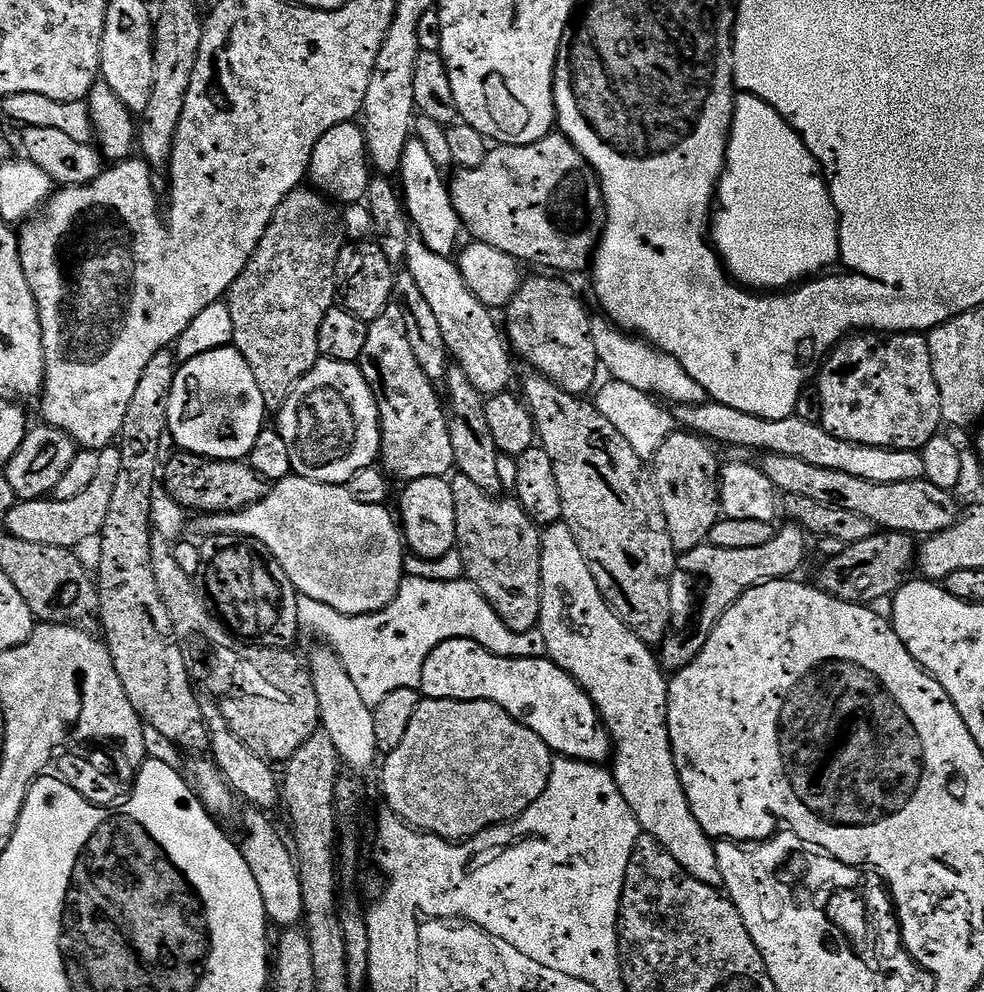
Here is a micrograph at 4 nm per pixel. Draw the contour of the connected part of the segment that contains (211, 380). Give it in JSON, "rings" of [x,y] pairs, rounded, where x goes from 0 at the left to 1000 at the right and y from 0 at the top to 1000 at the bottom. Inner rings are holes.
{"rings":[[[239,349],[201,357],[201,361],[193,361],[180,370],[169,432],[180,453],[214,464],[248,464],[270,429],[268,419],[266,393],[262,393],[258,376]]]}

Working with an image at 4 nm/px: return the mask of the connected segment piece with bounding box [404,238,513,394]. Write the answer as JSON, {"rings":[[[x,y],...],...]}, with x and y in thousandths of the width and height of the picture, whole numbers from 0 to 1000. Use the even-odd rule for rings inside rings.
{"rings":[[[416,241],[413,248],[413,272],[420,278],[434,307],[445,321],[446,332],[452,342],[458,362],[472,374],[474,381],[482,385],[487,395],[503,397],[511,395],[520,383],[520,363],[517,348],[510,338],[509,328],[501,316],[482,300],[467,275],[467,267],[452,255],[437,252],[427,241]]]}

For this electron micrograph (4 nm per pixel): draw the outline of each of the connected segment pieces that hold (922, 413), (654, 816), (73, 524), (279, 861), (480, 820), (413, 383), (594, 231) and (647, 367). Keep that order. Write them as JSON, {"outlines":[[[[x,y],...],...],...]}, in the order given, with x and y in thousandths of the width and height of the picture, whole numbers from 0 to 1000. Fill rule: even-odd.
{"outlines":[[[[885,333],[863,338],[841,356],[832,372],[832,379],[831,390],[835,401],[833,426],[843,433],[843,438],[848,438],[848,442],[876,450],[935,456],[941,446],[956,434],[957,409],[953,385],[949,385],[942,338],[934,335],[895,337]]],[[[566,526],[556,529],[550,535],[549,566],[551,615],[547,635],[555,647],[556,664],[578,677],[604,708],[610,727],[614,729],[618,743],[622,746],[624,757],[620,762],[620,777],[628,796],[632,796],[632,804],[636,804],[636,813],[644,817],[644,825],[648,825],[651,840],[667,846],[681,861],[681,865],[685,865],[685,869],[697,877],[697,881],[709,885],[709,889],[717,889],[724,895],[732,895],[736,886],[734,877],[730,877],[728,851],[717,841],[717,837],[709,833],[709,825],[705,825],[705,817],[701,817],[701,808],[697,804],[697,796],[693,796],[689,772],[685,768],[679,739],[681,685],[671,672],[668,658],[652,648],[614,606],[612,595],[608,595],[608,587],[604,587],[604,579],[600,579],[596,563],[591,563],[591,554],[587,554],[587,546],[583,546],[583,538],[579,538],[579,530]]],[[[121,451],[103,452],[101,457],[100,478],[96,478],[96,486],[91,486],[91,490],[87,490],[83,498],[75,498],[75,502],[66,504],[21,504],[2,521],[4,533],[14,542],[22,542],[22,546],[35,546],[39,550],[59,550],[77,554],[80,553],[80,548],[85,548],[88,544],[97,545],[104,530],[108,530],[108,518],[112,514],[116,490],[120,490],[124,467]]],[[[252,817],[248,823],[248,851],[246,847],[246,858],[254,877],[258,881],[258,889],[262,889],[262,897],[266,897],[266,909],[272,922],[273,928],[277,932],[301,933],[306,930],[309,914],[307,913],[307,893],[305,892],[305,882],[301,876],[299,859],[296,854],[289,852],[287,844],[280,840],[280,835],[271,827],[269,820],[264,817]]],[[[431,704],[428,705],[425,716],[421,716],[421,724],[417,724],[417,733],[414,734],[409,749],[404,751],[404,756],[400,756],[395,762],[389,763],[390,779],[387,780],[386,786],[390,789],[390,806],[394,809],[391,811],[412,831],[422,835],[424,839],[435,839],[439,843],[449,844],[450,847],[471,849],[494,835],[500,835],[503,831],[513,831],[516,827],[526,825],[536,815],[543,813],[543,808],[547,808],[547,804],[551,804],[551,796],[555,796],[555,792],[559,788],[562,765],[563,760],[555,752],[555,748],[551,748],[551,744],[547,744],[547,740],[543,740],[543,736],[539,736],[535,732],[530,732],[530,728],[518,724],[518,720],[502,708],[497,706],[436,706]]],[[[399,304],[384,322],[374,327],[372,353],[368,353],[364,364],[372,385],[378,390],[386,418],[385,467],[399,485],[454,481],[463,467],[461,450],[457,450],[453,411],[448,396],[447,399],[443,396],[444,388],[429,375],[421,361],[413,341],[410,315],[408,307]]],[[[562,131],[555,139],[551,139],[542,145],[535,147],[522,147],[521,145],[509,145],[501,148],[497,152],[495,159],[490,163],[490,167],[482,167],[481,169],[470,169],[462,174],[463,178],[458,178],[457,193],[459,195],[459,203],[461,204],[461,212],[465,212],[467,217],[467,225],[474,231],[481,243],[493,246],[494,248],[502,248],[502,252],[510,252],[510,256],[518,256],[523,262],[527,262],[529,267],[546,266],[546,271],[560,272],[565,276],[577,276],[573,274],[589,274],[599,269],[600,263],[603,261],[608,245],[608,239],[614,233],[614,219],[616,211],[614,209],[614,194],[610,191],[610,178],[606,172],[596,163],[596,159],[589,157],[589,152],[573,137],[572,133]]],[[[614,321],[603,322],[602,340],[604,353],[608,353],[610,370],[615,376],[619,375],[617,378],[621,382],[636,385],[636,389],[644,389],[644,393],[658,395],[659,398],[683,409],[709,409],[721,406],[722,400],[717,392],[711,386],[705,385],[705,381],[697,377],[697,373],[693,373],[693,367],[681,357],[663,350],[658,343],[623,329]]]]}

